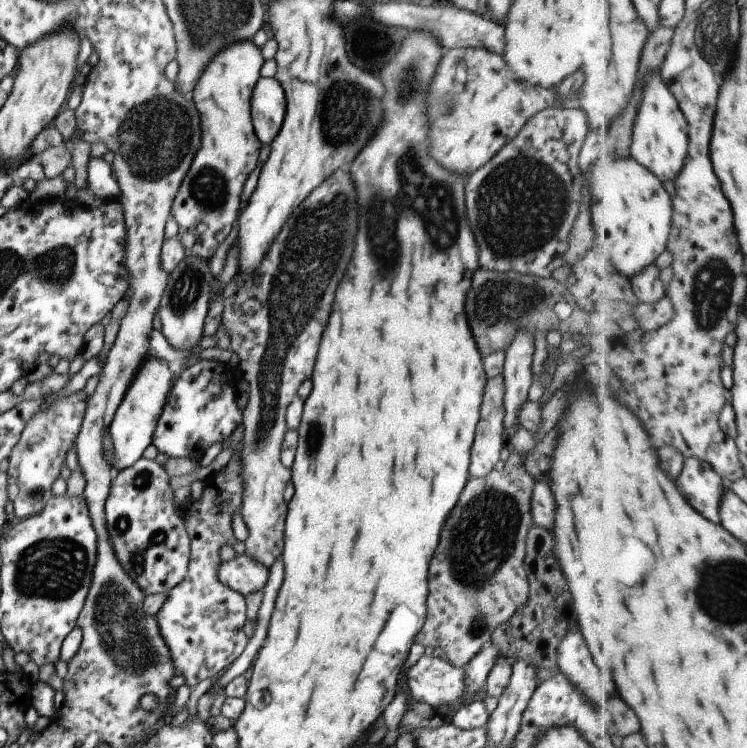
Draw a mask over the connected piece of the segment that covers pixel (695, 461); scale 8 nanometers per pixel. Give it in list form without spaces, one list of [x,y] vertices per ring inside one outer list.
[[[698,457],[689,458],[678,484],[706,518],[716,524],[723,522],[721,512],[730,489],[725,476],[714,465]]]

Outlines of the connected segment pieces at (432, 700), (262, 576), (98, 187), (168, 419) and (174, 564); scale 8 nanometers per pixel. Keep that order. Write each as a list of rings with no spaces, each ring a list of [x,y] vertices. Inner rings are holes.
[[[424,655],[408,669],[410,692],[415,699],[428,703],[432,708],[449,702],[455,712],[458,708],[484,700],[486,697],[484,689],[474,699],[466,701],[463,698],[465,689],[463,670],[448,660]]]
[[[238,555],[229,562],[221,562],[219,579],[222,584],[243,594],[245,598],[262,591],[269,579],[269,568],[248,555]]]
[[[104,157],[89,160],[87,185],[96,197],[103,201],[118,199],[122,196],[120,185],[113,174],[112,165]]]
[[[199,359],[184,369],[173,382],[151,444],[169,457],[187,456],[199,462],[214,442],[230,437],[243,422],[243,411],[236,403],[239,378],[240,374],[228,364],[210,359]]]
[[[144,457],[114,473],[105,500],[107,529],[117,559],[145,596],[167,595],[186,576],[191,540],[178,514],[169,476],[154,459]]]

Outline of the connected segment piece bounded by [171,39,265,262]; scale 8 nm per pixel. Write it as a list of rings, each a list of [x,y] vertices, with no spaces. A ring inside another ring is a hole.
[[[253,40],[236,41],[210,59],[195,84],[192,101],[201,120],[201,143],[171,206],[179,226],[177,238],[188,257],[209,262],[239,217],[242,188],[262,146],[253,129],[251,98],[264,61]]]

